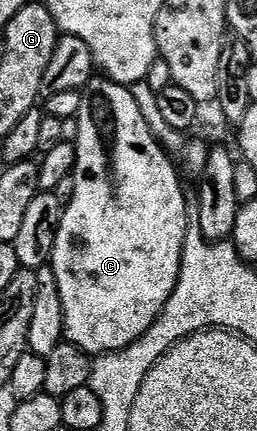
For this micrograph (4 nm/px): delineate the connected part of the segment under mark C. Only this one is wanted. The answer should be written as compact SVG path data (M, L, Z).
M94 78L90 80L81 92L79 114L75 117L77 124L77 165L73 167L73 181L75 194L69 204L64 205L59 222L59 230L55 238L55 250L51 267L55 274L55 282L59 286L59 298L63 298L63 318L65 319L65 340L79 346L90 354L104 354L107 352L121 352L131 346L159 318L163 306L167 306L167 298L177 285L179 270L181 269L181 255L185 245L185 235L191 223L189 204L185 200L185 192L181 189L181 180L177 177L177 168L169 161L170 153L166 151L160 140L153 135L151 126L147 126L147 118L143 118L143 110L139 110L139 102L135 102L132 91L124 84L117 84L108 78Z

